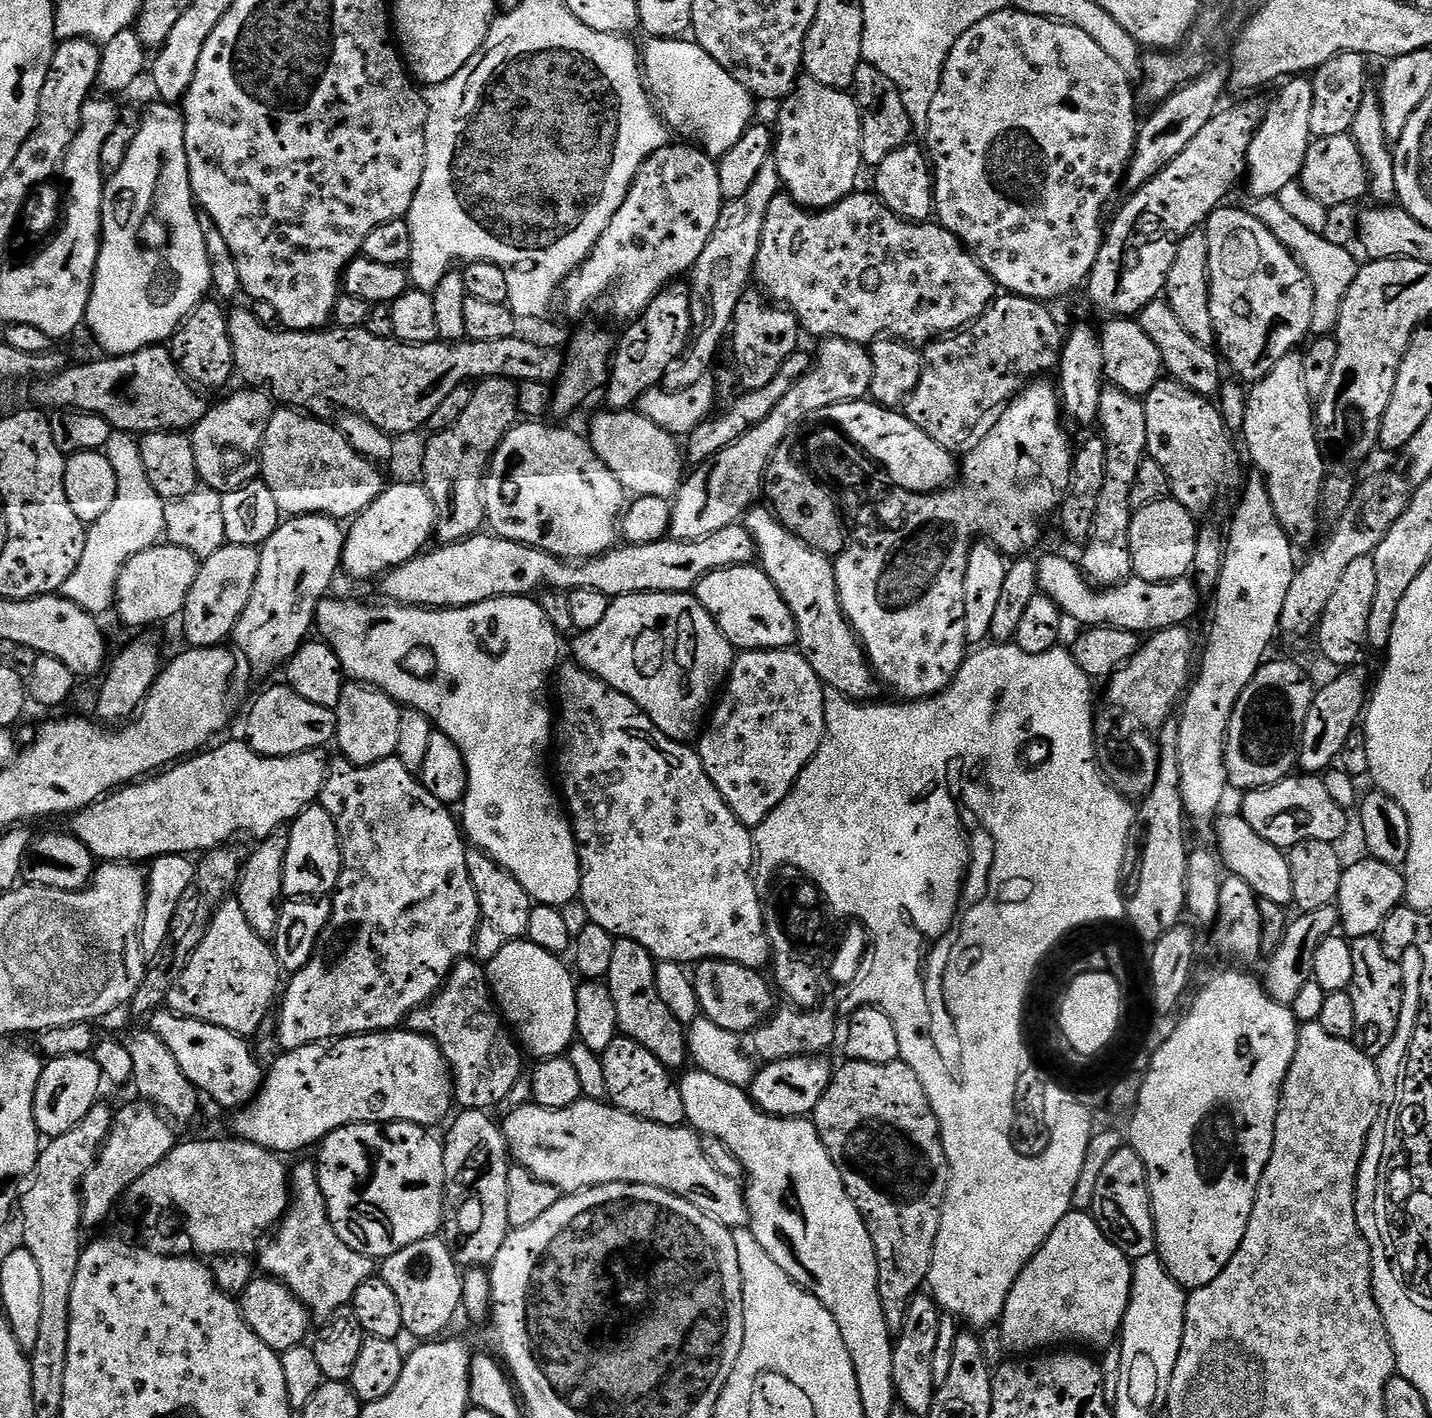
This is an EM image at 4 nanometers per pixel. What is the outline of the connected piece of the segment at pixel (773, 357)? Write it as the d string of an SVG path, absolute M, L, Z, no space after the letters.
M745 290L732 315L730 325L730 344L732 340L732 356L740 369L736 376L740 379L741 389L744 392L762 390L774 382L778 370L801 347L800 336L802 329L800 321L787 307L777 306L763 291Z

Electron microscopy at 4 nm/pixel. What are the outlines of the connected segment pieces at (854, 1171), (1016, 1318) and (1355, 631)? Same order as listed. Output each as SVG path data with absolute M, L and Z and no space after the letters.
M851 1059L845 1063L835 1069L830 1086L826 1094L822 1094L822 1102L818 1102L810 1119L866 1222L876 1251L878 1294L886 1314L886 1326L898 1334L904 1325L909 1302L925 1287L930 1274L934 1242L940 1229L940 1212L948 1194L948 1159L930 1098L926 1090L922 1090L918 1074L914 1074L908 1064L901 1059L884 1065Z
M1071 1211L1058 1226L1054 1234L1046 1238L1044 1245L1034 1254L1029 1264L1024 1265L1022 1274L1014 1282L1006 1298L1004 1315L999 1321L1002 1342L1008 1350L1021 1348L1021 1353L1032 1354L1044 1350L1047 1344L1052 1346L1084 1346L1080 1344L1097 1344L1104 1348L1107 1344L1115 1345L1124 1326L1124 1315L1132 1293L1132 1265L1114 1242L1100 1228L1095 1215L1087 1211Z
M1372 555L1366 558L1358 558L1347 568L1338 586L1334 589L1334 595L1330 602L1326 602L1326 610L1322 614L1318 627L1315 629L1314 637L1320 643L1320 652L1332 664L1337 664L1337 669L1347 670L1357 663L1356 660L1363 652L1366 652L1368 643L1368 627L1370 626L1370 610L1374 610L1374 558Z

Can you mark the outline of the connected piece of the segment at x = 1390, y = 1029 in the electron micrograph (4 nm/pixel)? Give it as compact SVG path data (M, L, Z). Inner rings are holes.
M1363 936L1351 941L1354 950L1354 978L1351 993L1354 1002L1354 1026L1356 1035L1354 1043L1367 1056L1375 1058L1386 1050L1390 1038L1394 1038L1394 1030L1398 1030L1398 1014L1402 1014L1402 970L1399 963L1386 958L1386 950L1382 950L1382 942L1376 936Z

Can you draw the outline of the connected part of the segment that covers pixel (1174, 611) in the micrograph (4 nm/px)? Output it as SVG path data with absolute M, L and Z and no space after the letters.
M1044 556L1039 557L1038 563L1041 593L1050 597L1069 621L1077 620L1080 626L1107 626L1137 634L1151 634L1187 625L1187 620L1200 608L1201 593L1188 578L1166 582L1133 578L1122 584L1097 587L1084 575L1083 567L1077 561L1075 564L1064 556Z

